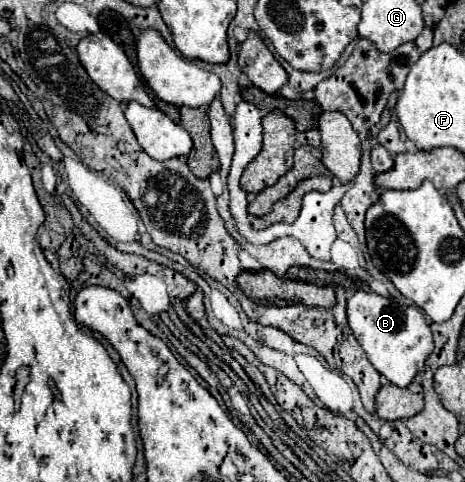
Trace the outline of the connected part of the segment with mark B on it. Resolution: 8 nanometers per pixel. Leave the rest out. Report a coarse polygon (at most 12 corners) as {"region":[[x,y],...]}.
{"region":[[374,291],[346,299],[356,341],[408,387],[434,347],[422,311]]}

